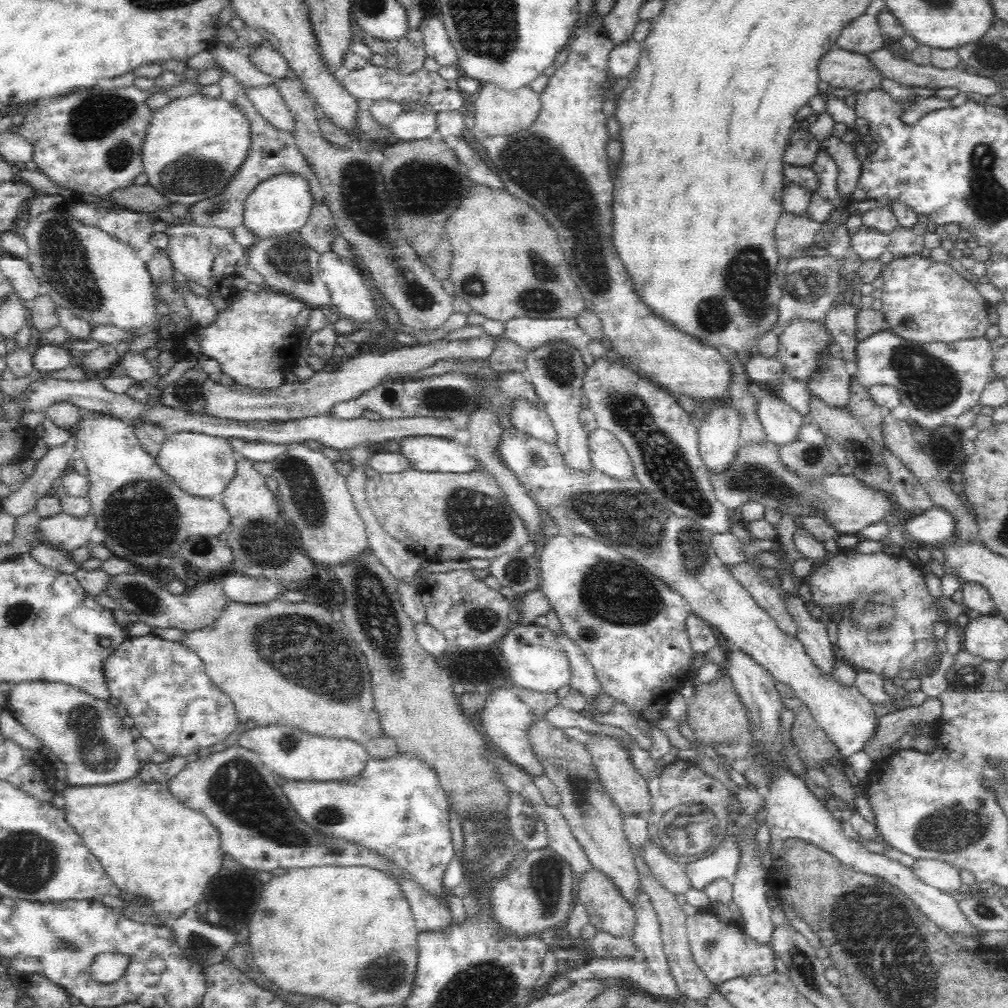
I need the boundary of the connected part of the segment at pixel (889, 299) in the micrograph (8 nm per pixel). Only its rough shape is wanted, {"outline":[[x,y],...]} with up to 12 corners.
{"outline":[[949,264],[884,265],[888,331],[916,344],[982,338],[988,302]]}

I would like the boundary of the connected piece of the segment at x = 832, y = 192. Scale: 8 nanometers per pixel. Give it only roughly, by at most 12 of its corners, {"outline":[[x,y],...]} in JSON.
{"outline":[[821,146],[810,168],[818,177],[817,193],[846,206],[836,188],[837,164]]}

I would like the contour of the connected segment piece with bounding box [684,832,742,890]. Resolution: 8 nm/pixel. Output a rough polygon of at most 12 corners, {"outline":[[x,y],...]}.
{"outline":[[730,832],[707,858],[685,864],[692,888],[733,879],[742,839]]}

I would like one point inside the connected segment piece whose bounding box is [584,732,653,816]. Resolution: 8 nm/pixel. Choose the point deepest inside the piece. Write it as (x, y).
(627, 788)

